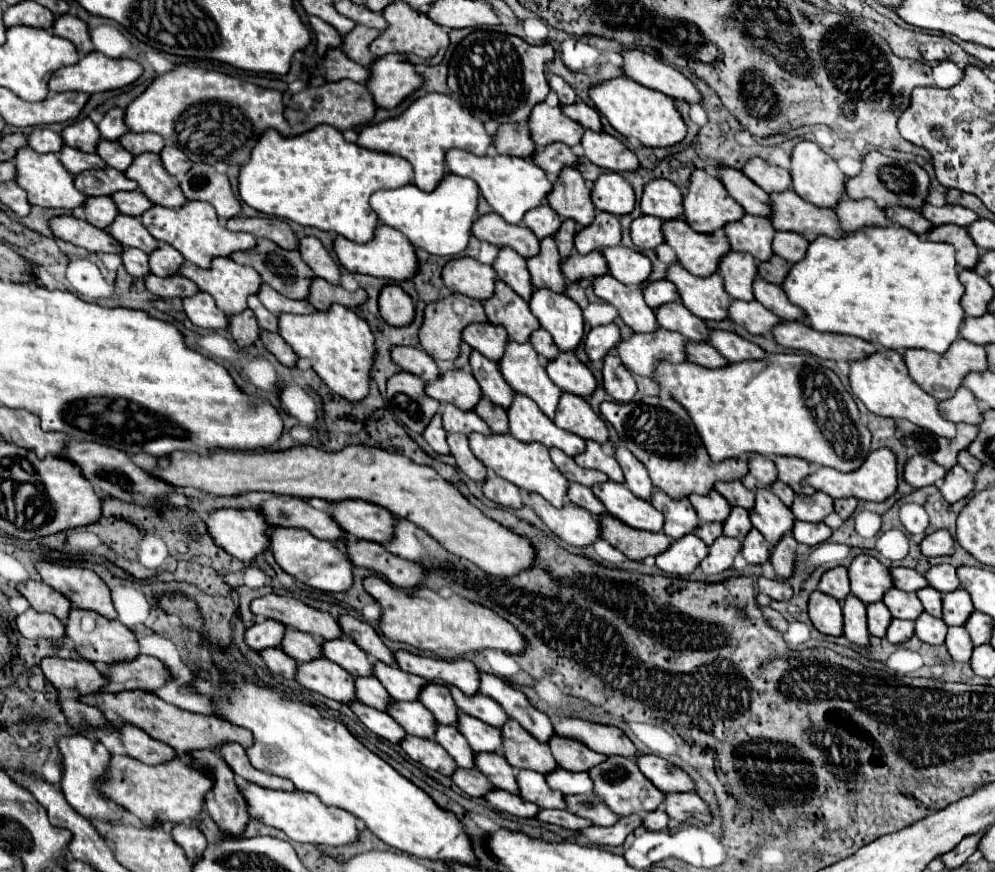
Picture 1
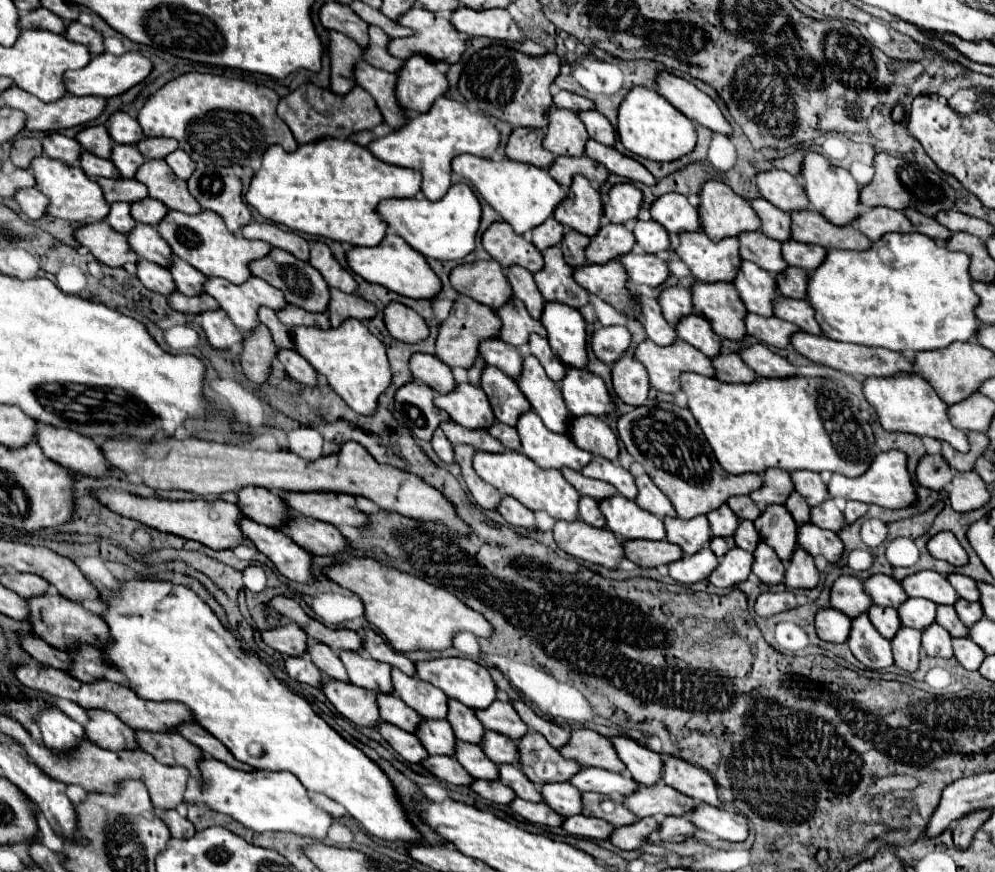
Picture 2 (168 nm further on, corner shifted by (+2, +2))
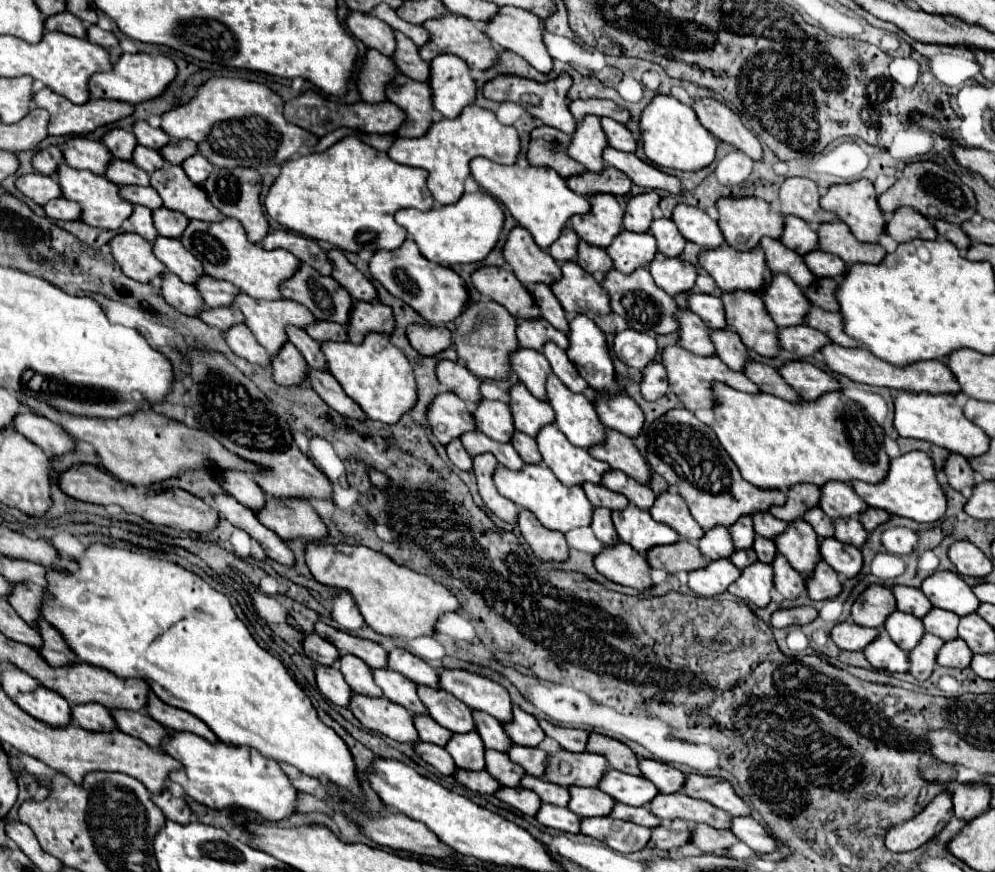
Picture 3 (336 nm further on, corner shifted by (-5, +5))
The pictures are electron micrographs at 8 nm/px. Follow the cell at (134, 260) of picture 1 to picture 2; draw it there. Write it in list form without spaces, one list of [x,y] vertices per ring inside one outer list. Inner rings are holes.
[[[141,259],[137,263],[137,277],[141,279],[141,283],[155,293],[161,293],[163,297],[169,297],[171,293],[177,291],[177,287],[173,285],[173,277],[169,273],[169,269],[163,269],[159,265],[153,265],[151,261]]]

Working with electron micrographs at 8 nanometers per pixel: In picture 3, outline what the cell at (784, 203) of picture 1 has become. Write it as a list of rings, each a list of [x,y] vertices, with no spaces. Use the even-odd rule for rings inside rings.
[[[840,220],[818,226],[818,250],[832,252],[848,262],[880,262],[886,250],[876,242],[860,242]]]

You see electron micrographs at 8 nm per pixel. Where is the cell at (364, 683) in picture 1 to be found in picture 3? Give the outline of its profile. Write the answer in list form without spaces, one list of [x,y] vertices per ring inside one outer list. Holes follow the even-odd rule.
[[[414,716],[414,726],[418,730],[420,740],[438,746],[444,746],[444,742],[448,742],[448,738],[452,736],[452,732],[448,728],[442,728],[432,716]]]

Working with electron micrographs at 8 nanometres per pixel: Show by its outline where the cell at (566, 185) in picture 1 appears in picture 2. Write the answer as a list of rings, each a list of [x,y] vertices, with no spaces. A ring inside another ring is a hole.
[[[573,177],[567,199],[555,209],[555,219],[577,233],[595,237],[597,229],[601,229],[601,217],[603,203],[599,191],[585,177]]]

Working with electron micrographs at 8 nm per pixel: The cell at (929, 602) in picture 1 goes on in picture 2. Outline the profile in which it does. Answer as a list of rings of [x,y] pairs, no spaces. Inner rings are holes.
[[[949,605],[937,607],[937,623],[945,627],[951,633],[951,637],[969,637],[969,627],[961,625],[961,619],[957,617],[955,609]]]

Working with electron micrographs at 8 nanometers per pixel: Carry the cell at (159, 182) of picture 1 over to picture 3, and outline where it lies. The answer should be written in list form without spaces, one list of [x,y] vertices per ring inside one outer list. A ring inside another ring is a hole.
[[[164,164],[164,168],[150,174],[150,186],[156,188],[166,208],[178,210],[190,220],[218,222],[224,218],[212,202],[208,202],[204,190],[186,176],[182,166]]]

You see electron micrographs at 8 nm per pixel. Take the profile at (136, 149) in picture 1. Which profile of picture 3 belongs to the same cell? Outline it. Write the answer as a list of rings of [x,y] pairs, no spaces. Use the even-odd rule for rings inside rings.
[[[170,140],[164,148],[158,150],[162,158],[170,164],[182,164],[184,158],[196,154],[196,144],[192,140]]]

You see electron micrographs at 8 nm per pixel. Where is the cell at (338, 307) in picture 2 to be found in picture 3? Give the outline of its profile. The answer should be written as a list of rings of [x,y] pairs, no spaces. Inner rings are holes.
[[[352,300],[352,312],[346,324],[348,340],[352,344],[360,344],[366,332],[390,334],[392,330],[394,330],[394,318],[390,306],[384,306],[380,302],[372,304],[372,302]]]

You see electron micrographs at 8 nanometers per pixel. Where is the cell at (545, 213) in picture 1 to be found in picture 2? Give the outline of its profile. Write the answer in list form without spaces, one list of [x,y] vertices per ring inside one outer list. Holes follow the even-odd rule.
[[[549,217],[545,223],[541,223],[539,227],[533,229],[533,245],[543,253],[545,249],[559,245],[563,235],[565,235],[565,227],[559,221],[555,221],[553,217]]]

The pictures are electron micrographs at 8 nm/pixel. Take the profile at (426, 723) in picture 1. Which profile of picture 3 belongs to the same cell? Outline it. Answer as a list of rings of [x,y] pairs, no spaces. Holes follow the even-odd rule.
[[[476,732],[452,734],[446,744],[448,754],[454,758],[456,766],[466,770],[482,770],[484,768],[484,744]]]

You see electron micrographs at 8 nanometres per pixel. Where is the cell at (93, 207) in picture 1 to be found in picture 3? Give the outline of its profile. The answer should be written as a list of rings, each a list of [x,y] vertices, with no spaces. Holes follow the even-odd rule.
[[[134,204],[134,212],[132,212],[132,216],[128,220],[134,226],[134,232],[144,236],[148,242],[152,242],[152,238],[156,238],[158,232],[156,232],[156,228],[152,224],[152,210],[148,210],[146,206]]]

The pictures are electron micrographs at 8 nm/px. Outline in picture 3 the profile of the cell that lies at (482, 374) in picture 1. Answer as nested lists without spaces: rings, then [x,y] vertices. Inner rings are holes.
[[[522,382],[514,384],[510,388],[508,396],[510,396],[508,406],[510,406],[512,418],[514,418],[516,430],[534,438],[536,430],[540,430],[540,426],[552,422],[552,410],[550,410],[548,402],[534,398]]]

